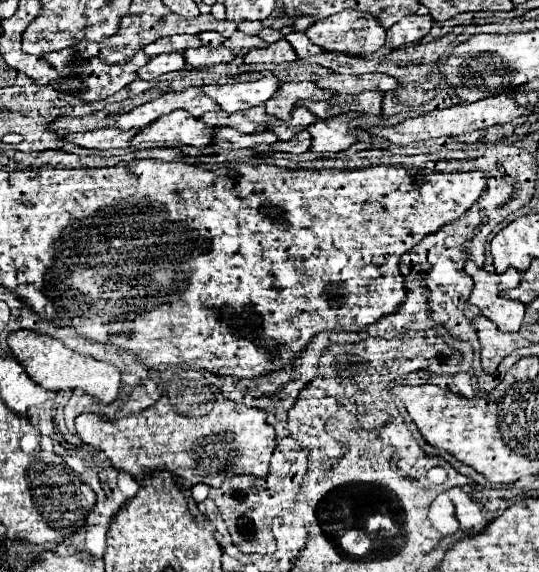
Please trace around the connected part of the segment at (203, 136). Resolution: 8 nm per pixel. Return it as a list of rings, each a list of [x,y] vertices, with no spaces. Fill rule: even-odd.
[[[177,109],[143,127],[135,137],[131,137],[129,145],[137,147],[137,143],[141,141],[159,141],[159,147],[177,147],[177,145],[205,147],[211,143],[211,139],[213,127],[191,117],[187,111]]]

